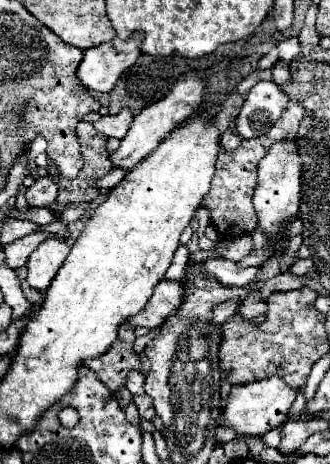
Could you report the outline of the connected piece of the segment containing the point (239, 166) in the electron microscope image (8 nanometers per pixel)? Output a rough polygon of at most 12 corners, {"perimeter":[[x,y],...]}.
{"perimeter":[[290,100],[264,136],[220,150],[204,204],[234,238],[254,230],[252,194],[270,144],[296,136],[302,104]]}

